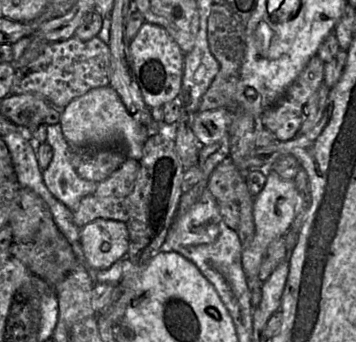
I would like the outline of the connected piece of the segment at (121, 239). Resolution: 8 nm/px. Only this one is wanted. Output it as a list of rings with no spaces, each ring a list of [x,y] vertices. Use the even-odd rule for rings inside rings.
[[[97,219],[80,229],[80,242],[88,265],[95,271],[106,270],[126,258],[129,233],[124,222]]]

